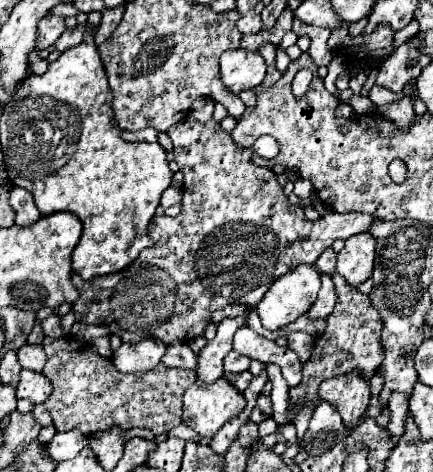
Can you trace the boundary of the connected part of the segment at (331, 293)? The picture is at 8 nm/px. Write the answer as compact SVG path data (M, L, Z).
M322 274L322 288L318 292L318 298L316 302L312 304L312 308L308 310L308 316L310 318L326 318L332 314L334 310L334 304L336 304L336 288L334 288L334 282L328 274Z

